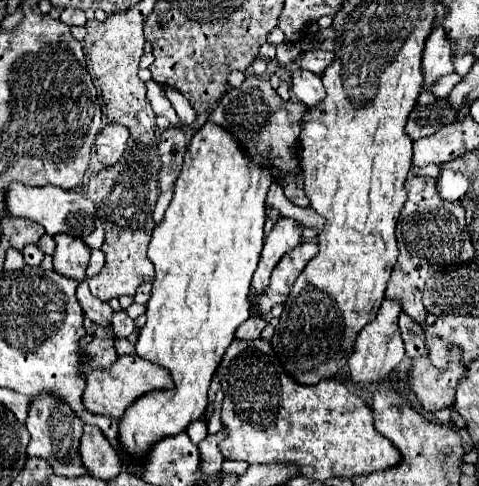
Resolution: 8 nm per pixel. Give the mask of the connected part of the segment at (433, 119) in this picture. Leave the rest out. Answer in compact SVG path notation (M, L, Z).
M438 100L436 104L416 104L408 114L404 132L412 140L418 140L422 136L430 136L432 132L438 132L440 128L452 124L454 120L456 114L450 110L446 100Z

